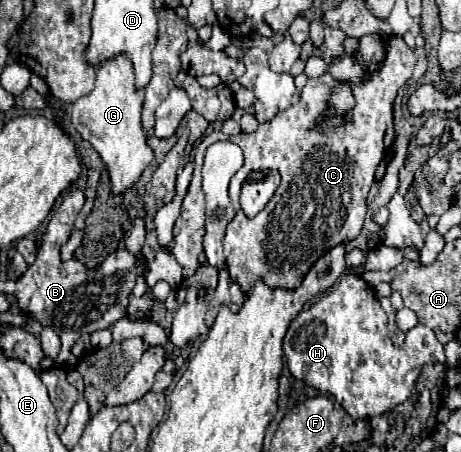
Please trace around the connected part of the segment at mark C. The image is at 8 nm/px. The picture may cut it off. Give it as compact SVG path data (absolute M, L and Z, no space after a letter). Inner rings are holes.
M400 36L384 38L384 42L386 60L378 72L368 74L366 84L352 84L356 106L350 112L348 124L340 128L332 128L330 122L314 124L318 114L328 108L326 100L336 84L330 74L324 74L310 78L302 88L300 102L280 112L270 122L260 124L256 132L240 132L228 138L242 148L244 166L232 176L230 196L236 216L226 226L224 252L228 270L232 270L232 278L240 282L244 292L252 288L256 278L264 278L272 288L296 288L324 250L360 234L366 216L366 196L375 181L376 169L394 144L392 102L398 90L406 86L416 64L412 48L408 48ZM264 168L280 170L280 188L262 212L254 218L244 218L238 206L240 186L252 170Z

